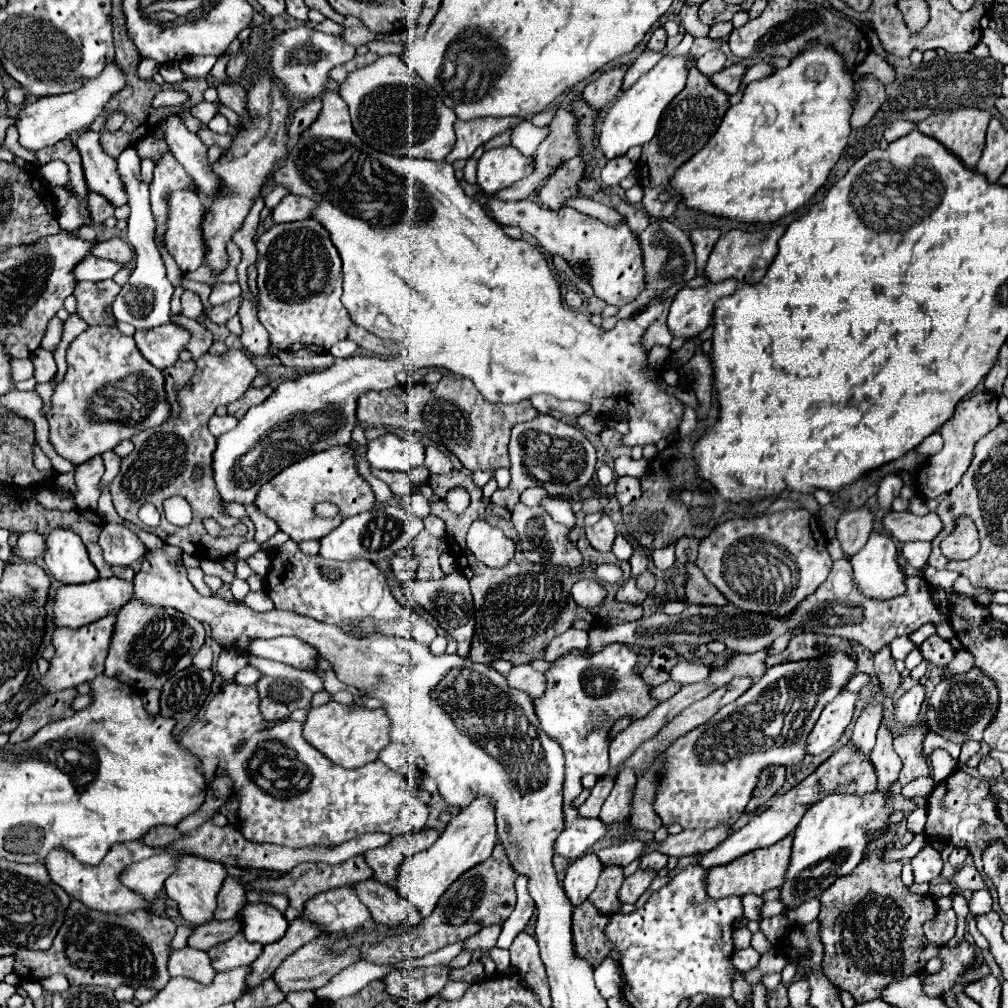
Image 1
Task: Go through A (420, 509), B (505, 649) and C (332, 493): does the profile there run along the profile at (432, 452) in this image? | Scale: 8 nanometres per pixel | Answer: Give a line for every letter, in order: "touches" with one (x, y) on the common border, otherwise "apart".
A: apart
B: touches (441, 474)
C: apart

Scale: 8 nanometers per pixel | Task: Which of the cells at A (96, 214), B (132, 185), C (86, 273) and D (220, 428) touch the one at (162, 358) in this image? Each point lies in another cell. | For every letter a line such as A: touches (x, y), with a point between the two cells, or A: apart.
A: apart
B: touches (152, 327)
C: apart
D: apart

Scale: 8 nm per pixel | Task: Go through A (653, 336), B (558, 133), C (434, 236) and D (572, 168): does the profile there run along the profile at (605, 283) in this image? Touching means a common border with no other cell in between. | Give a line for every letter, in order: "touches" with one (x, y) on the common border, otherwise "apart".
A: apart
B: touches (509, 200)
C: touches (493, 218)
D: touches (549, 207)

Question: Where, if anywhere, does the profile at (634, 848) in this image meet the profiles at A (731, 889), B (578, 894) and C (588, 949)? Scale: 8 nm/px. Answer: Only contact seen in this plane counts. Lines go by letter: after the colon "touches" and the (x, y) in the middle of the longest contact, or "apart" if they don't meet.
A: apart
B: touches (599, 860)
C: apart

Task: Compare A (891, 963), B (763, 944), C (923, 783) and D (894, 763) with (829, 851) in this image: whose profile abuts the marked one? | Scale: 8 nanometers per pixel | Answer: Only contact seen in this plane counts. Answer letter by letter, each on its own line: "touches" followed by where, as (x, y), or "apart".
A: touches (844, 875)
B: apart
C: touches (908, 797)
D: touches (883, 794)

